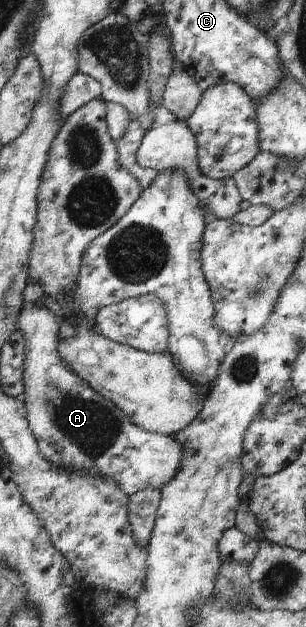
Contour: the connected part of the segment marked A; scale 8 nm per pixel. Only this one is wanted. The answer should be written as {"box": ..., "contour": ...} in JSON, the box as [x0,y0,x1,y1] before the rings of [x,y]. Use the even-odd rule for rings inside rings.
{"box":[18,282,183,496],"contour":[[[27,282],[25,289],[23,290],[23,305],[18,317],[18,327],[19,331],[23,333],[26,344],[25,344],[25,369],[23,370],[23,385],[24,385],[24,393],[22,396],[22,400],[25,404],[26,409],[26,418],[28,421],[29,429],[33,432],[35,436],[36,442],[38,443],[39,453],[43,456],[43,459],[46,459],[49,463],[52,463],[53,466],[60,467],[61,470],[67,470],[70,472],[80,473],[82,476],[100,476],[101,478],[109,478],[113,482],[115,482],[120,488],[121,491],[125,495],[130,496],[131,494],[137,493],[145,488],[153,488],[156,490],[160,490],[167,482],[170,482],[177,470],[180,466],[180,455],[183,453],[181,444],[170,435],[158,434],[155,432],[145,431],[142,427],[135,425],[132,421],[132,418],[129,417],[126,413],[123,413],[115,403],[113,403],[110,399],[99,395],[99,392],[96,392],[94,389],[91,389],[91,386],[88,383],[80,378],[80,375],[77,375],[63,360],[57,361],[57,363],[51,363],[49,365],[49,369],[47,370],[47,353],[39,353],[37,351],[37,347],[43,347],[43,343],[58,343],[58,331],[60,328],[60,318],[57,317],[52,311],[45,307],[43,303],[44,291],[41,285],[37,282]]]}

